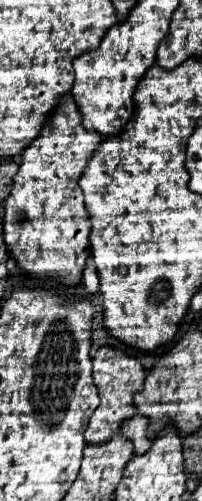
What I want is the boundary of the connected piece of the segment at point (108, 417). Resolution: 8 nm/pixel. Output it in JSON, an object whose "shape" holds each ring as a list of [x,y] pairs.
{"shape":[[[101,346],[93,356],[93,384],[99,388],[101,404],[95,408],[89,426],[85,430],[85,442],[97,444],[109,440],[113,434],[117,434],[123,420],[131,418],[135,414],[133,394],[143,390],[145,382],[145,368],[141,366],[139,358],[133,354],[123,352],[121,348],[113,346]]]}

